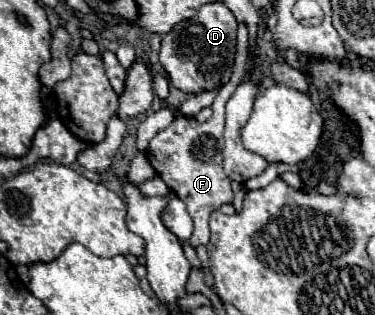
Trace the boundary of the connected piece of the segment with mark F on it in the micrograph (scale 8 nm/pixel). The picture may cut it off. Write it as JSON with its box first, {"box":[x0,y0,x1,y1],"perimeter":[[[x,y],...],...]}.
{"box":[146,25,248,247],"perimeter":[[[240,25],[238,37],[236,37],[236,59],[234,59],[232,75],[230,75],[230,81],[218,91],[218,95],[212,103],[212,111],[214,111],[212,117],[206,123],[198,123],[196,119],[174,119],[174,123],[168,129],[160,131],[150,141],[148,151],[146,151],[150,165],[164,179],[164,183],[186,203],[188,213],[192,215],[194,233],[188,241],[192,247],[208,243],[208,239],[210,239],[210,227],[208,227],[210,213],[220,209],[224,203],[232,203],[232,199],[234,199],[230,179],[226,177],[226,173],[222,169],[224,105],[230,99],[230,95],[234,93],[234,89],[238,87],[238,83],[242,81],[242,77],[246,73],[246,61],[248,61],[248,33],[246,33],[244,25]]]}

